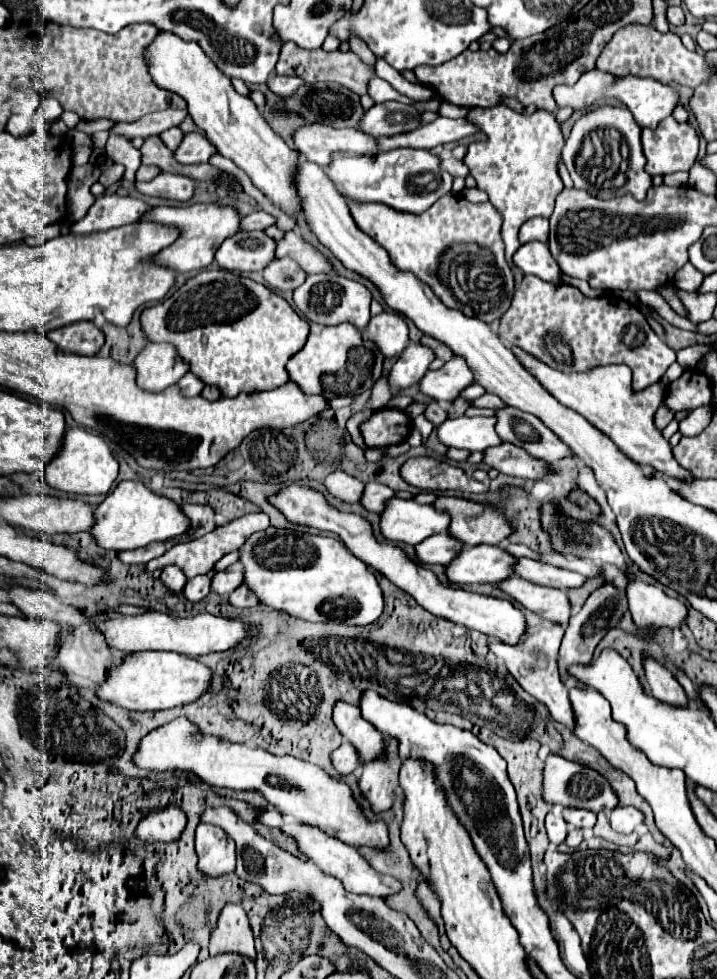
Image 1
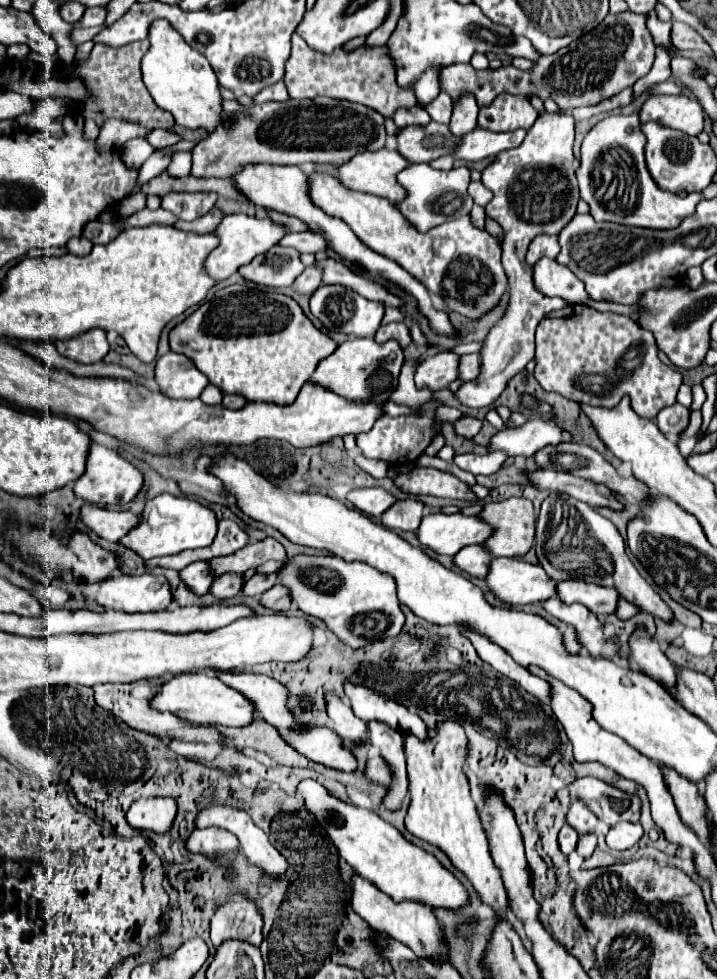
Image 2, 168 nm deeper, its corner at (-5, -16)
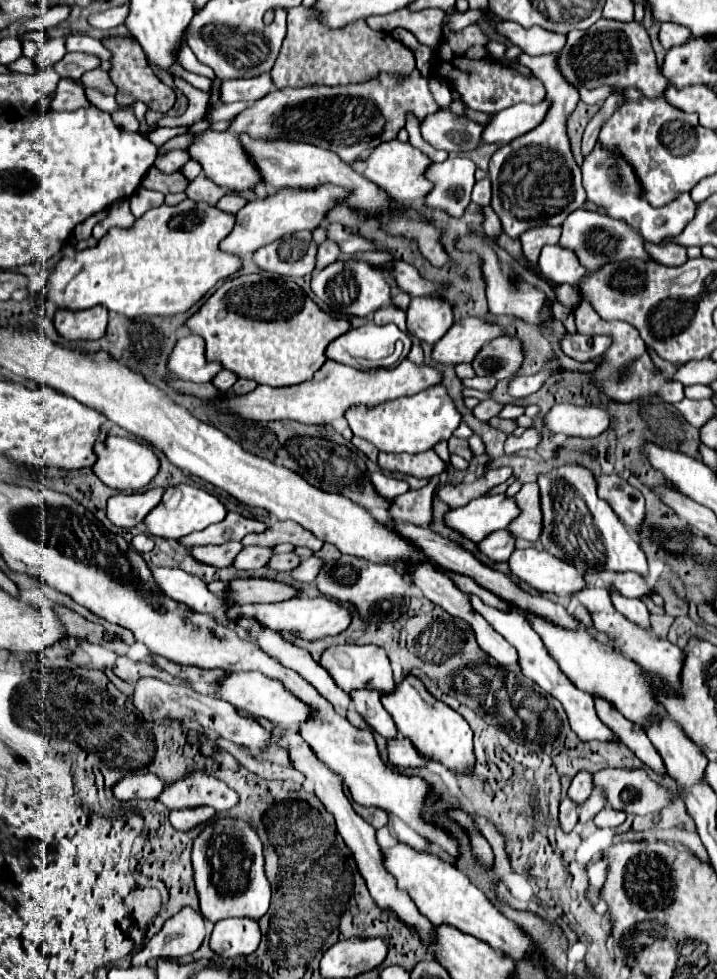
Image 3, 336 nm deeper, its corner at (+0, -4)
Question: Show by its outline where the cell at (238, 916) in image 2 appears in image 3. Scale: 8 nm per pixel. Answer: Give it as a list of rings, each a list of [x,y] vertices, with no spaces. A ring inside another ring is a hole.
[[[217,814],[209,820],[193,842],[193,880],[201,904],[201,914],[213,924],[225,918],[259,920],[269,910],[271,886],[265,876],[263,842],[257,830],[243,818]]]

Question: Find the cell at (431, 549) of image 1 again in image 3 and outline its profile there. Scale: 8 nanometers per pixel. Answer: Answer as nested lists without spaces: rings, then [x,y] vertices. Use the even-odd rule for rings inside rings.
[[[499,530],[479,542],[479,550],[487,554],[493,562],[507,562],[511,552],[515,550],[515,538],[509,530]]]

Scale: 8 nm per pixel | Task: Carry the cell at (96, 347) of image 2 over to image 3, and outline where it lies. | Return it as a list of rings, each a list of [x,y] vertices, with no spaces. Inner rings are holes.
[[[95,306],[81,312],[67,312],[59,308],[55,312],[55,328],[67,340],[97,340],[107,328],[107,308]]]

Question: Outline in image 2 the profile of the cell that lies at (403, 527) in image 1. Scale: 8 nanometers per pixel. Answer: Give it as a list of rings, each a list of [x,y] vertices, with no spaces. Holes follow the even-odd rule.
[[[430,514],[424,516],[416,538],[422,546],[436,554],[456,554],[460,548],[470,544],[482,544],[492,534],[492,528],[476,516],[460,514]]]

